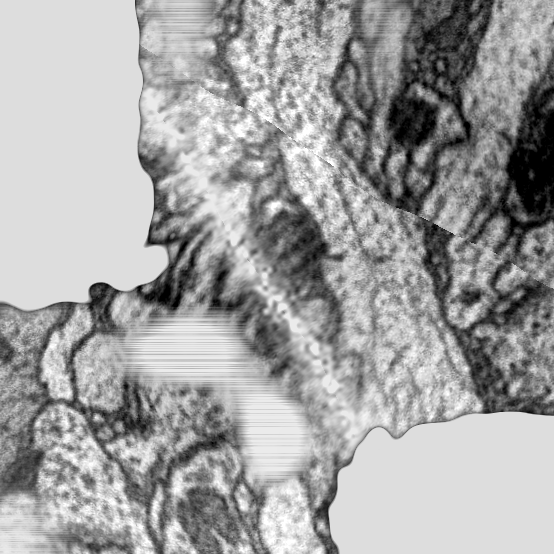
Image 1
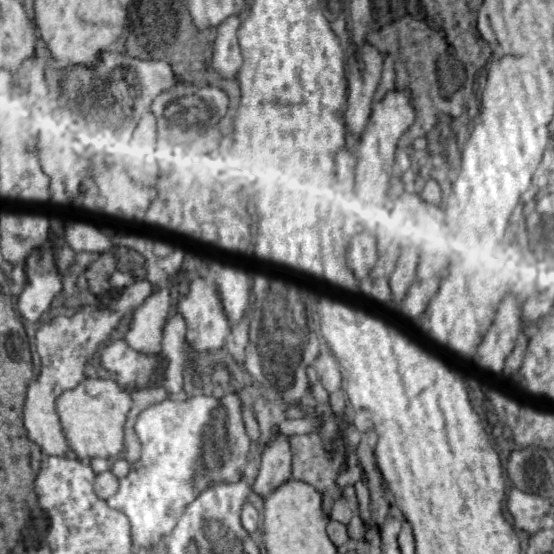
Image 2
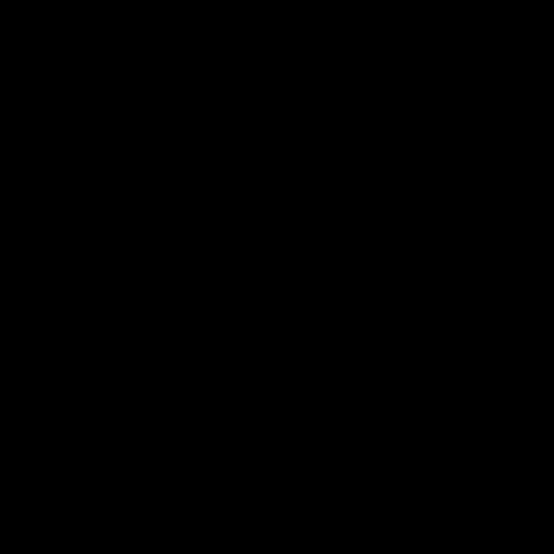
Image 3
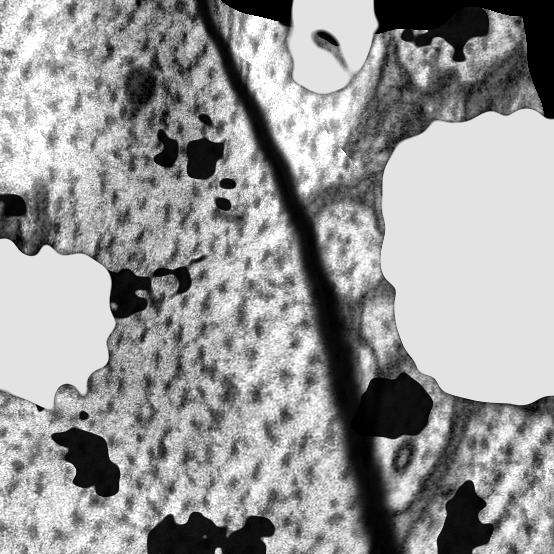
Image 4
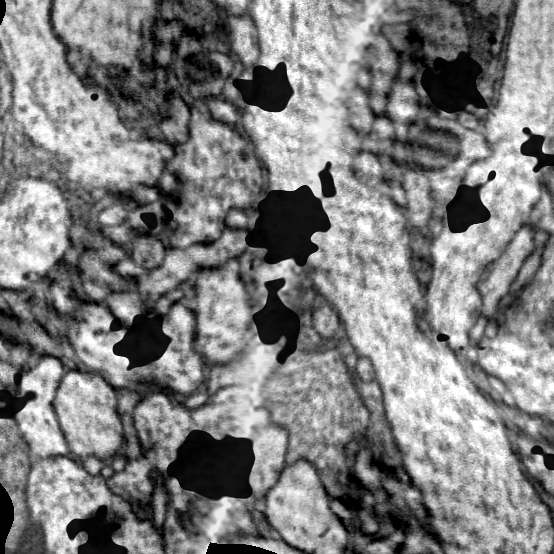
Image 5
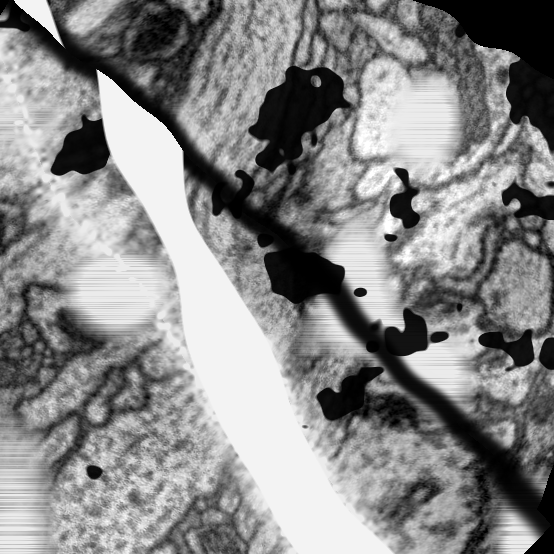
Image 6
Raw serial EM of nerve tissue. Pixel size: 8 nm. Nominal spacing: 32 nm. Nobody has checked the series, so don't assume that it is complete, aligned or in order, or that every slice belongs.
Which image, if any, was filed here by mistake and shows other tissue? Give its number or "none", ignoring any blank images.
4

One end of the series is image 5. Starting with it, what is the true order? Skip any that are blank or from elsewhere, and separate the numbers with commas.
5, 1, 6, 2

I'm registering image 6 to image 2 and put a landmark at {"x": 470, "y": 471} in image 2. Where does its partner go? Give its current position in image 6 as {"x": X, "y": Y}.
{"x": 223, "y": 62}

